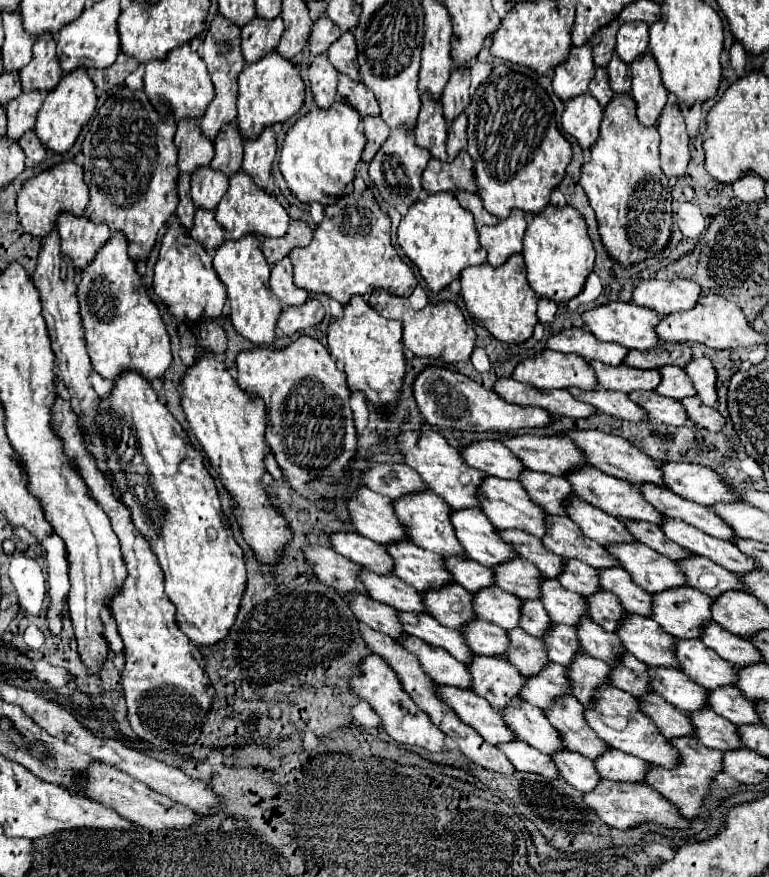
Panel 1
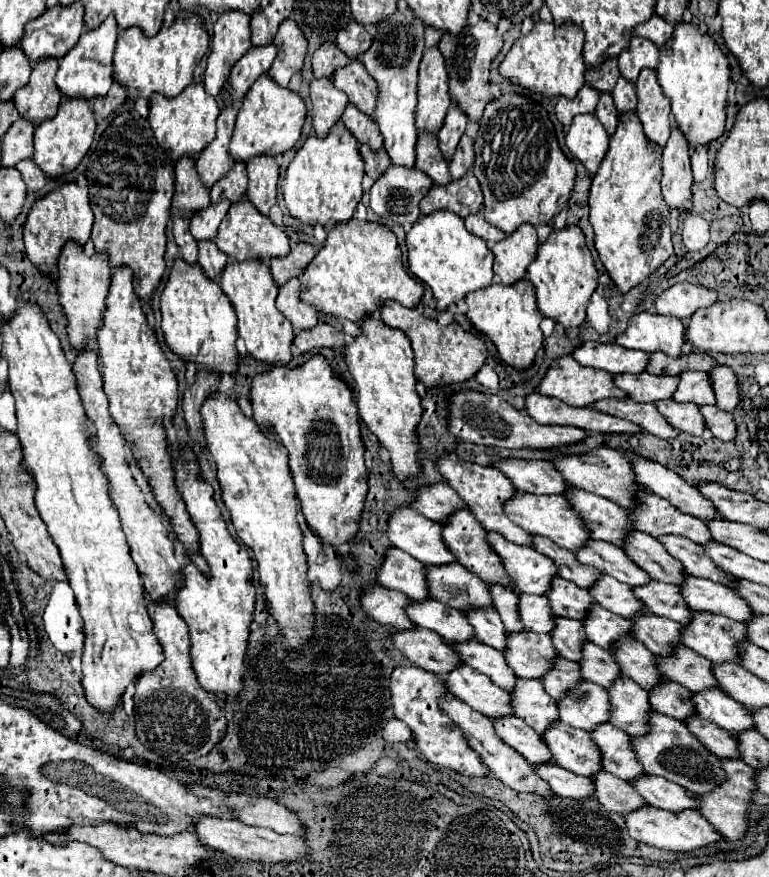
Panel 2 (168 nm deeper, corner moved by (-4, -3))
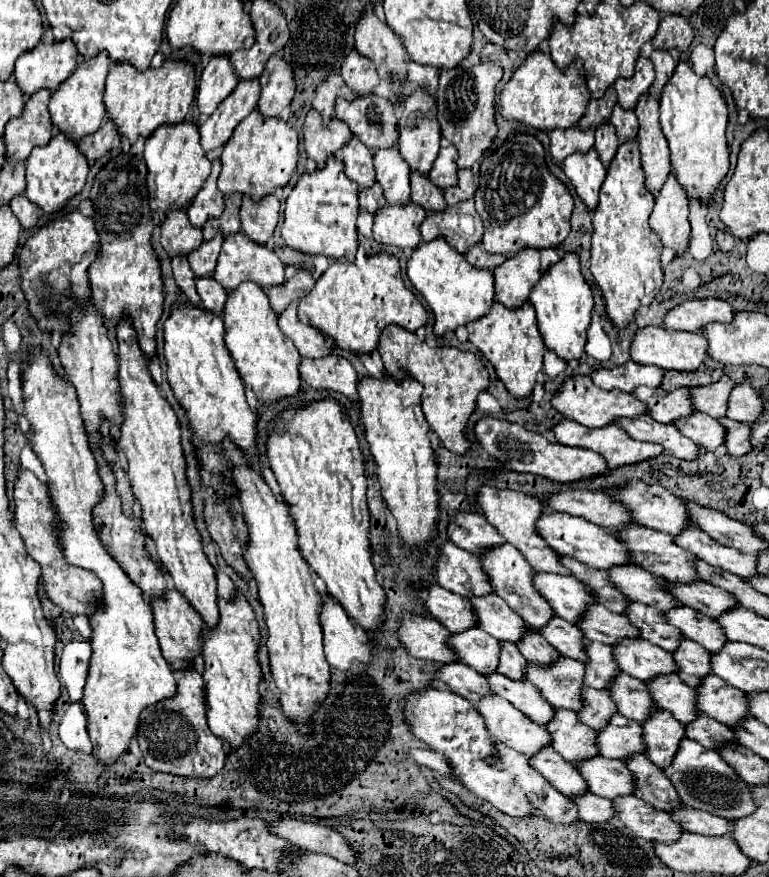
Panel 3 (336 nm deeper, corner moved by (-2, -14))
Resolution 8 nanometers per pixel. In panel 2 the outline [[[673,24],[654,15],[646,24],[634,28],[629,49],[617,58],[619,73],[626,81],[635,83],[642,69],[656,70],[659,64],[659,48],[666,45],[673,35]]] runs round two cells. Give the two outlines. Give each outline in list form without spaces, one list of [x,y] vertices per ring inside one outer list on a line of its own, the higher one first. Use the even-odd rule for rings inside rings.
[[[654,15],[646,21],[646,24],[636,26],[633,35],[649,39],[653,45],[662,48],[672,38],[673,30],[673,24],[664,21],[658,15]]]
[[[633,35],[629,49],[620,53],[617,58],[619,73],[626,81],[635,83],[642,69],[656,70],[659,64],[659,48],[649,39]]]

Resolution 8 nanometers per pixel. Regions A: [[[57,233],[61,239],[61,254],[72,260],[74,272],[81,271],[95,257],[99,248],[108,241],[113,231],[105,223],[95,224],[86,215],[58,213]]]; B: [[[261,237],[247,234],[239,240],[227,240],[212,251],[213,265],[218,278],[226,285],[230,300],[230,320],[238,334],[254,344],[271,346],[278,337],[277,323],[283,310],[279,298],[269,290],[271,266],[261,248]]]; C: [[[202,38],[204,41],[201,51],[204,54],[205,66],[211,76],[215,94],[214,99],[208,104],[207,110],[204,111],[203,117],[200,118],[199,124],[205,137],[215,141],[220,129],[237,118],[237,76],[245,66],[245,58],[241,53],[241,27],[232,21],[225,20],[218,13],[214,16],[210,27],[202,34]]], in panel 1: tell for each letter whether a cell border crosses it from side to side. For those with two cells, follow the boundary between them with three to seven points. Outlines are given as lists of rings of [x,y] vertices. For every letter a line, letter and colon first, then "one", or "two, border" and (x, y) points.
A: one
B: one
C: one

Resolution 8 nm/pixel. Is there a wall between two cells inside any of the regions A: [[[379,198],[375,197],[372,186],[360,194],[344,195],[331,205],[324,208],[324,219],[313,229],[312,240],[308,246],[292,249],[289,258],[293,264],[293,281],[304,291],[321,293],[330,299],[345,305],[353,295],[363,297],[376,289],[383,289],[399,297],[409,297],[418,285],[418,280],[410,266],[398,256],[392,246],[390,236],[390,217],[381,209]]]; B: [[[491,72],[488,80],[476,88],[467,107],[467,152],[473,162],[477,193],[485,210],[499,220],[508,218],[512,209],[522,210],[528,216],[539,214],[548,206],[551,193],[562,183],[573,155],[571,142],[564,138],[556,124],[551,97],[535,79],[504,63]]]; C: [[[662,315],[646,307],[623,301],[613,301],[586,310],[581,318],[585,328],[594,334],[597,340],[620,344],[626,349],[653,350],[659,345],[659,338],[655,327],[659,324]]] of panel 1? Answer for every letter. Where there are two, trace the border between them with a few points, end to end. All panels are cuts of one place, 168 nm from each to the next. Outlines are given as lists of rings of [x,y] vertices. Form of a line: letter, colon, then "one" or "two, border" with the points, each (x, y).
A: one
B: one
C: one

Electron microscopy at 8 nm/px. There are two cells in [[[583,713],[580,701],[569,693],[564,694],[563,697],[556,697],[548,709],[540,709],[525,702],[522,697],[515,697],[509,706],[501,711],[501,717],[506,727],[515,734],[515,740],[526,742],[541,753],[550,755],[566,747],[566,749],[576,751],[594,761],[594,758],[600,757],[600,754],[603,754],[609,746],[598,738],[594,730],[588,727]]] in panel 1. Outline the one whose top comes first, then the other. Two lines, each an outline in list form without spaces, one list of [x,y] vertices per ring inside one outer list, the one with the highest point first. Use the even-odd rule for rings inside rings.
[[[571,693],[556,697],[548,709],[543,711],[552,727],[559,732],[566,749],[583,754],[593,761],[608,749],[609,746],[588,727],[580,701],[577,701]]]
[[[522,697],[513,701],[501,711],[506,727],[515,734],[515,740],[526,742],[544,754],[556,753],[565,748],[559,732],[552,727],[543,709],[525,702]]]

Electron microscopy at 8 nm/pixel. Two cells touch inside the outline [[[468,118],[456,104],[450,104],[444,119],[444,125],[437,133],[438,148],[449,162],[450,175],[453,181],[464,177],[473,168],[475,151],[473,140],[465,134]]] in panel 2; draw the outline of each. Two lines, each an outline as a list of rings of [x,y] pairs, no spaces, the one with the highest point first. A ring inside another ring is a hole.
[[[450,104],[444,119],[444,125],[437,133],[438,148],[446,159],[452,160],[453,153],[456,151],[460,138],[465,135],[468,118],[462,113],[456,104]]]
[[[465,134],[460,138],[457,149],[453,153],[452,160],[449,161],[449,170],[453,181],[464,177],[464,174],[473,168],[474,162],[475,151],[473,140]]]

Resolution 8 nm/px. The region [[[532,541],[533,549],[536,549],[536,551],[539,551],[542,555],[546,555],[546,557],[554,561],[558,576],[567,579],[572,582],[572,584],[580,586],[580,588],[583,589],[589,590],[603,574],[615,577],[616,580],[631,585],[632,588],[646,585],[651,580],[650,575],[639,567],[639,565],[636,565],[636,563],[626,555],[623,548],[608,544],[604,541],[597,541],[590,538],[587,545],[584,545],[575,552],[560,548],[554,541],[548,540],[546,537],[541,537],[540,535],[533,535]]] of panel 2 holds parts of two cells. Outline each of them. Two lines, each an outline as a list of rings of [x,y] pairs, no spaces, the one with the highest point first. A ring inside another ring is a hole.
[[[533,535],[532,541],[533,549],[554,561],[558,576],[567,579],[572,584],[589,590],[601,578],[601,572],[594,567],[580,563],[575,552],[560,548],[554,541],[540,535]]]
[[[590,538],[587,545],[575,551],[575,555],[580,563],[596,568],[602,575],[615,577],[632,588],[646,585],[651,580],[650,575],[636,565],[623,548],[604,541]]]

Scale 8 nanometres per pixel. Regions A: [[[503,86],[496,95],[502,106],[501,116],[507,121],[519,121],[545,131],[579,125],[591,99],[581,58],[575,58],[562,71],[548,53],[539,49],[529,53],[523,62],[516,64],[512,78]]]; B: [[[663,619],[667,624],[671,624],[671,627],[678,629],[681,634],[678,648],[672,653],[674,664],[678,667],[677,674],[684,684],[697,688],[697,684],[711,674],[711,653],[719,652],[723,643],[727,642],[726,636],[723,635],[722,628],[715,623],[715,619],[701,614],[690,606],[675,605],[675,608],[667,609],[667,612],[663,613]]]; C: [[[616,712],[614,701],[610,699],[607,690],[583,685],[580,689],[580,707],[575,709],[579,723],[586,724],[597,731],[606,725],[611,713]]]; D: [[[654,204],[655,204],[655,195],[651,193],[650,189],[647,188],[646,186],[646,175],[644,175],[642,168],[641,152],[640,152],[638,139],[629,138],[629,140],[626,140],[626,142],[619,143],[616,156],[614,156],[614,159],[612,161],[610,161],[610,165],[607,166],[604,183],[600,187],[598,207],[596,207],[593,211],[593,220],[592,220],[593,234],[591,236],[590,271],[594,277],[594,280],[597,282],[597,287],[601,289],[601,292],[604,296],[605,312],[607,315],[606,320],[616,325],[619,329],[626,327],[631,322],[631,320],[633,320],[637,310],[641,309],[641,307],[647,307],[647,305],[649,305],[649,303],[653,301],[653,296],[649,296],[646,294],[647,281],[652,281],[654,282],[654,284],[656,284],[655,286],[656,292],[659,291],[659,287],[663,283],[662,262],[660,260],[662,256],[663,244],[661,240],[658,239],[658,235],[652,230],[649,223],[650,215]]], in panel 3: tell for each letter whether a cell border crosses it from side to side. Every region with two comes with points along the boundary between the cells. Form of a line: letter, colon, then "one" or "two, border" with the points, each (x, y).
A: one
B: two, border (681, 637), (687, 637), (711, 652)
C: one
D: one

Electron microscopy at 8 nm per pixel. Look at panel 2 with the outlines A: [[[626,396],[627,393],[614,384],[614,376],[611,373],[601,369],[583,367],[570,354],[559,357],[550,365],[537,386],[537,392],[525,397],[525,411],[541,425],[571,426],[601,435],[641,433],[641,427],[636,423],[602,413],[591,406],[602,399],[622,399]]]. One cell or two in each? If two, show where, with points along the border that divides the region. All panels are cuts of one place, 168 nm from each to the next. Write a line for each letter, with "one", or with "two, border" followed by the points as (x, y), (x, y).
A: two, border (536, 392), (553, 396), (571, 406), (591, 406)

